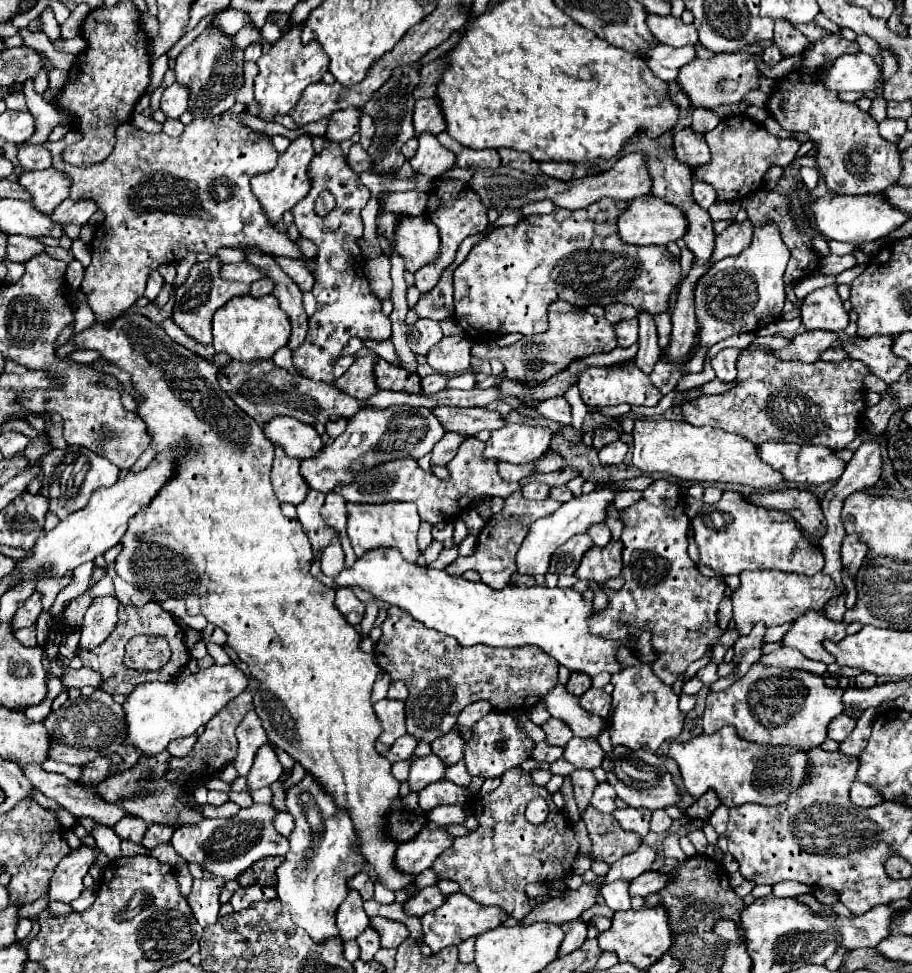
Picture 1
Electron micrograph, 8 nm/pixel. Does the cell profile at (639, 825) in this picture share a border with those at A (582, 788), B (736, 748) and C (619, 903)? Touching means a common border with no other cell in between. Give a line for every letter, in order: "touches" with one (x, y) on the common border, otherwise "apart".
A: apart
B: apart
C: apart

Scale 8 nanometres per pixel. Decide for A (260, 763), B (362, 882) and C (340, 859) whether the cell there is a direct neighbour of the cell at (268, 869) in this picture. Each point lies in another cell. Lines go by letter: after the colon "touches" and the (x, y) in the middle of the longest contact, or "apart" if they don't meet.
A: apart
B: apart
C: touches (278, 868)

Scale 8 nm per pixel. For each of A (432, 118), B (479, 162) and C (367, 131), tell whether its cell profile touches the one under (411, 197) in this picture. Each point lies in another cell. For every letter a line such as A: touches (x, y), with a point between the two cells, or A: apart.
A: apart
B: apart
C: apart

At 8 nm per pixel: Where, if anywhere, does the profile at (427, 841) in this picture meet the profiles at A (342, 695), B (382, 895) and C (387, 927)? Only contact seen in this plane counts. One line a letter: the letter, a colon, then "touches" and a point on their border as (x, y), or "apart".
A: touches (397, 867)
B: apart
C: apart

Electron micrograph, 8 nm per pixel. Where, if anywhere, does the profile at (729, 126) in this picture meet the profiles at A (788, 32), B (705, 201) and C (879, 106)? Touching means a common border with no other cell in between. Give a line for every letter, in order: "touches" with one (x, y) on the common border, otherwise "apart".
A: apart
B: touches (709, 184)
C: apart

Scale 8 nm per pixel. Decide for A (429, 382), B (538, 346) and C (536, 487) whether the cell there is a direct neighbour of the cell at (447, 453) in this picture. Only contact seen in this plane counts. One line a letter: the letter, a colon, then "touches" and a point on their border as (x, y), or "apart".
A: apart
B: apart
C: apart

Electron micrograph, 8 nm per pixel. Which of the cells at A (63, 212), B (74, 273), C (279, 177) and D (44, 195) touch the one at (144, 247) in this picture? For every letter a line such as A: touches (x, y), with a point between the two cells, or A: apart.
A: touches (86, 198)
B: touches (82, 278)
C: touches (255, 195)
D: touches (66, 175)

